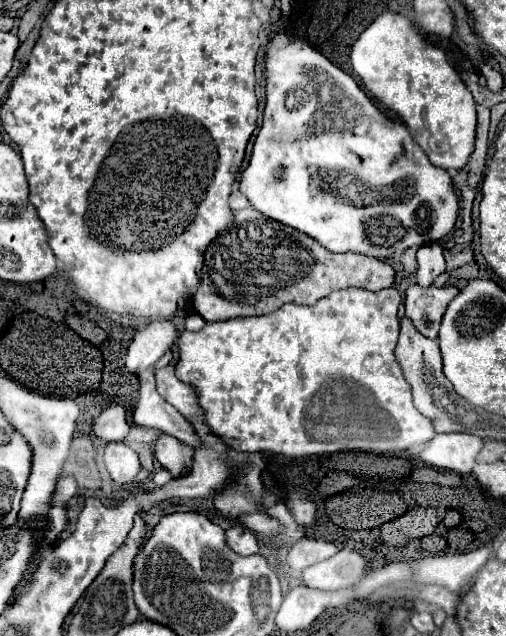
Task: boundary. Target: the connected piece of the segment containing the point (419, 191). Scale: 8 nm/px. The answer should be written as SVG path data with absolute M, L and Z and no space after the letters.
M280 16L272 24L272 30L270 30L270 42L266 44L266 54L264 54L264 66L266 66L264 122L262 122L262 128L260 128L260 132L256 136L250 164L240 174L240 192L264 216L274 218L274 220L278 220L282 224L288 224L288 226L316 238L316 242L320 246L324 246L326 250L332 250L332 252L354 252L354 254L364 254L364 256L374 256L374 258L382 258L378 254L386 254L386 258L390 258L394 252L406 250L410 246L422 246L426 242L436 242L442 236L446 236L452 230L452 226L456 222L456 214L458 214L458 198L454 196L448 172L434 166L434 164L430 164L430 160L426 158L422 148L414 144L408 128L400 120L392 120L392 118L384 116L372 104L372 100L360 90L360 86L356 84L356 80L350 74L346 74L344 70L334 66L306 38L288 36L288 26L290 26L288 16Z

